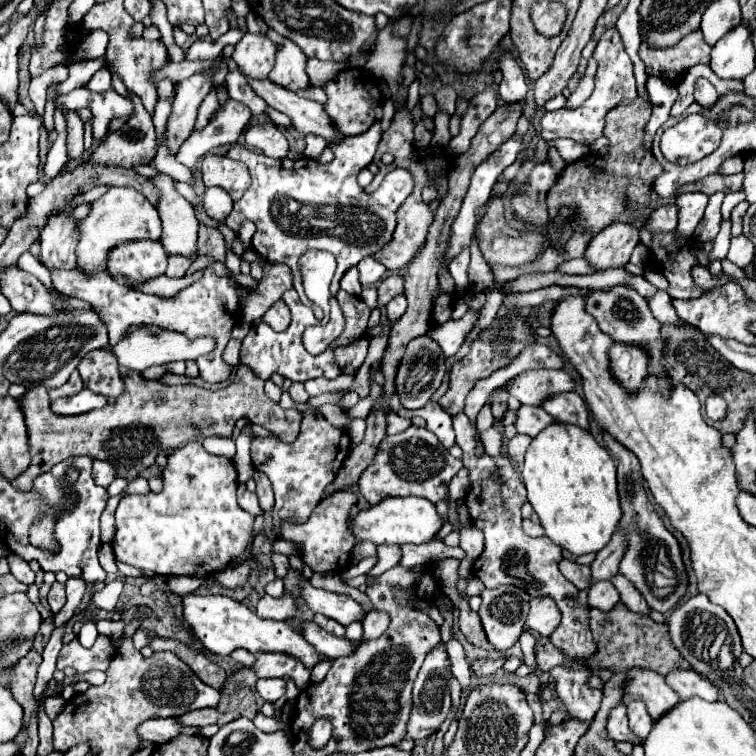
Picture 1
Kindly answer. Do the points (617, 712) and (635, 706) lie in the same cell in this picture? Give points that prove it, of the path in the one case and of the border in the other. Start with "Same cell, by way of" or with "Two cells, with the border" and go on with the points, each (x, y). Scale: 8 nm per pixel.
Two cells, with the border (627, 704), (627, 718), (629, 721), (629, 728), (631, 729), (631, 732), (639, 740), (642, 741)

